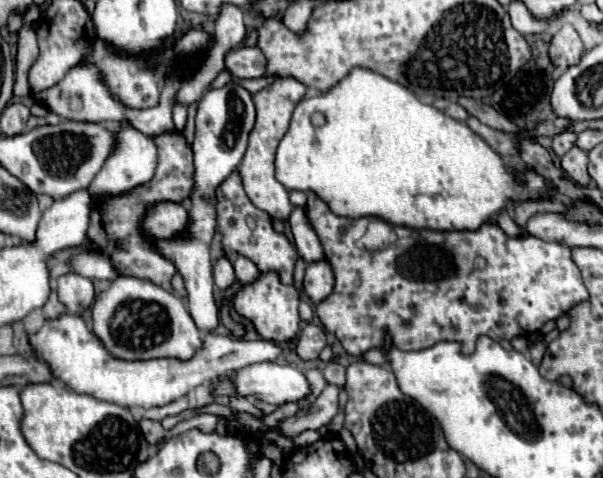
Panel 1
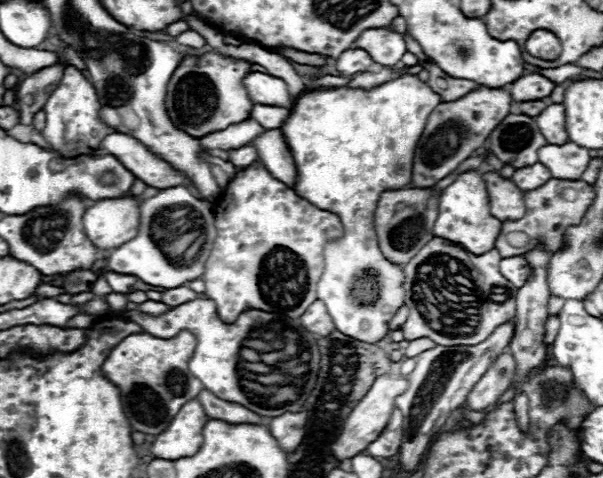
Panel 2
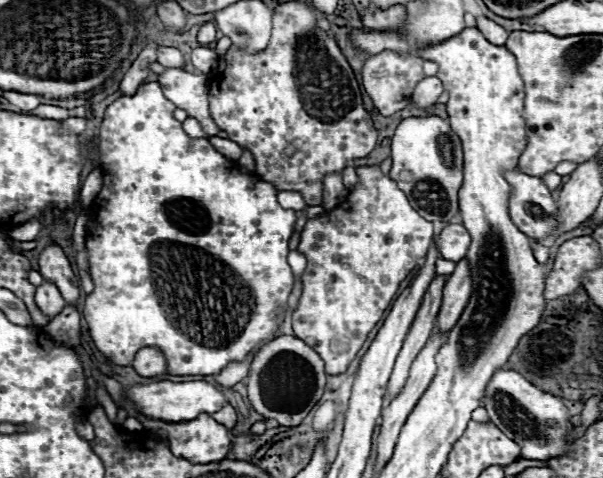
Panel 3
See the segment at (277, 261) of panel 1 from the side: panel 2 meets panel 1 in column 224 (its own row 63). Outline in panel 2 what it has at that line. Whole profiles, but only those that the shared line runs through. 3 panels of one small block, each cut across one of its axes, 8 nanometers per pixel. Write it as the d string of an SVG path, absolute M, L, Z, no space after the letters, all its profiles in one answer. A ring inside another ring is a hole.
M208 50L202 56L186 54L168 80L166 106L172 122L194 138L224 130L230 124L244 122L250 118L250 110L254 106L242 82L244 74L248 72L252 72L250 62L224 58L216 50Z

